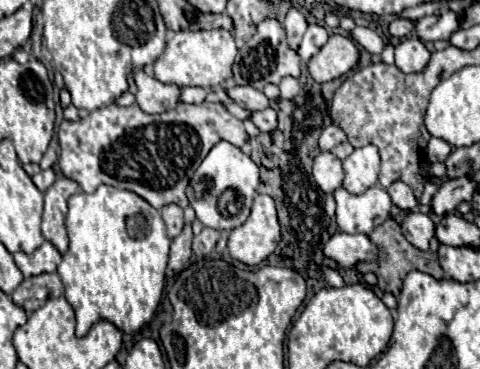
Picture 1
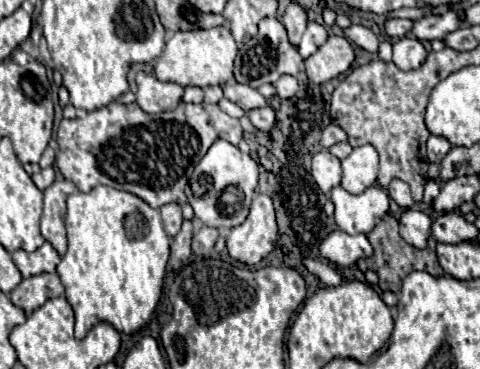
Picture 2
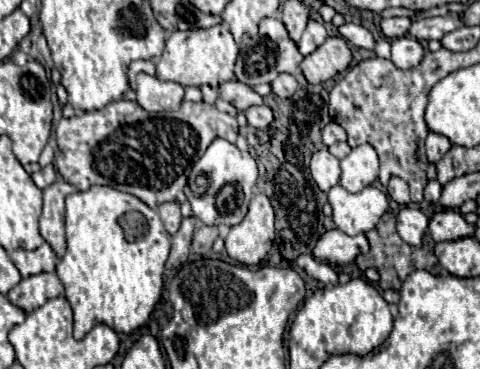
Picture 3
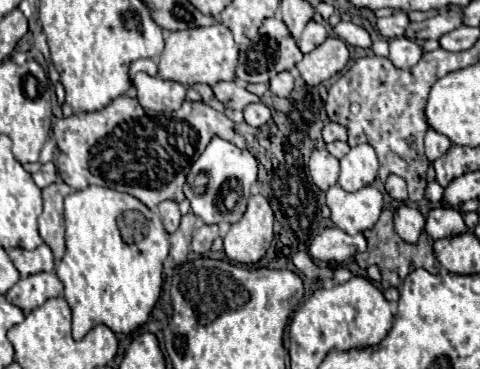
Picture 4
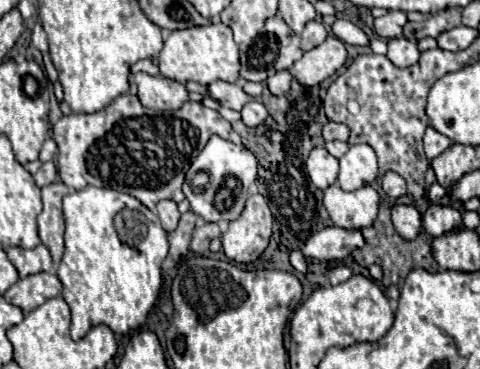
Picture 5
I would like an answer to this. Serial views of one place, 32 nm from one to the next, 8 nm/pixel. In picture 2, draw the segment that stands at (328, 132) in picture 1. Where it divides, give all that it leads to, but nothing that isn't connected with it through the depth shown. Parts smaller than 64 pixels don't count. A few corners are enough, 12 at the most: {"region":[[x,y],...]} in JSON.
{"region":[[338,124],[322,130],[320,144],[330,148],[346,140],[346,132]]}

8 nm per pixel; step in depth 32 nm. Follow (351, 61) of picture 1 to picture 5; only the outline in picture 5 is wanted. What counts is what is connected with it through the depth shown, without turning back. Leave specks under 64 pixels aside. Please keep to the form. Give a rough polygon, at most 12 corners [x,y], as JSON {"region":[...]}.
{"region":[[342,40],[304,52],[292,66],[296,80],[316,86],[348,60]]}

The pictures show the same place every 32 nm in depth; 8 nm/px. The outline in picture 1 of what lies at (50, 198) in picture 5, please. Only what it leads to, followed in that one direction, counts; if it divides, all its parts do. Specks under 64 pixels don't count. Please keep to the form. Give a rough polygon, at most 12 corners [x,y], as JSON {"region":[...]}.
{"region":[[58,178],[44,194],[42,234],[68,250],[64,218],[78,184]]}

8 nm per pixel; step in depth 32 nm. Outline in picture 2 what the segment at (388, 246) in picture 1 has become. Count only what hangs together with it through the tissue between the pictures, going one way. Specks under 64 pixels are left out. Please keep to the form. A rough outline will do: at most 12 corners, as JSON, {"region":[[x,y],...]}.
{"region":[[390,214],[368,234],[382,290],[398,294],[412,270],[444,274],[436,240],[426,250],[400,236]]}

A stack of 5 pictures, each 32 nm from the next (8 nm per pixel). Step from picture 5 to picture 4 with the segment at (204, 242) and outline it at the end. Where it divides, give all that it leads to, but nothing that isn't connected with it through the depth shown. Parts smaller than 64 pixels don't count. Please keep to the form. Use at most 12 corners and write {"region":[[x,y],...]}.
{"region":[[202,226],[194,232],[192,252],[206,254],[218,226]]}

